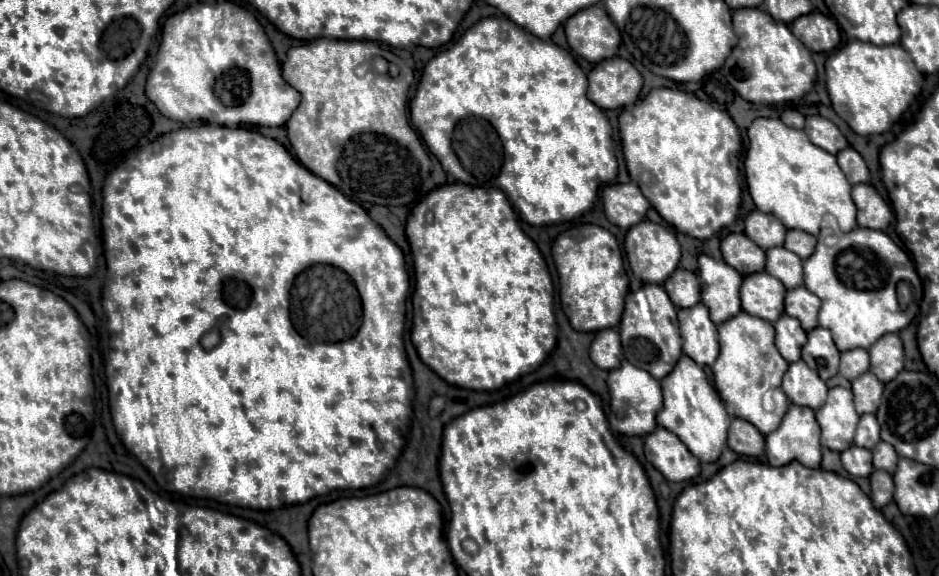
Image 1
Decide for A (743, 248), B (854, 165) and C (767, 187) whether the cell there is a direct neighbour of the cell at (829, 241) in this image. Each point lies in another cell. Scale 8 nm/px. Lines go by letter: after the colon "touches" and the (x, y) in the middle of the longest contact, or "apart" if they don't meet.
A: apart
B: apart
C: touches (846, 231)

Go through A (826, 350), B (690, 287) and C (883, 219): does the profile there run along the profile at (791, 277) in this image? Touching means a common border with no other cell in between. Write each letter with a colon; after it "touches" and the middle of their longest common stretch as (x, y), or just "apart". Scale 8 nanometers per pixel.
A: apart
B: apart
C: apart

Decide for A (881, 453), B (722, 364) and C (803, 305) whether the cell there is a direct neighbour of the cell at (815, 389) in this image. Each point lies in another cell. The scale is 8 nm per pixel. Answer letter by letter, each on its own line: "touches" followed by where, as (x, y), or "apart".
A: apart
B: touches (780, 384)
C: apart

